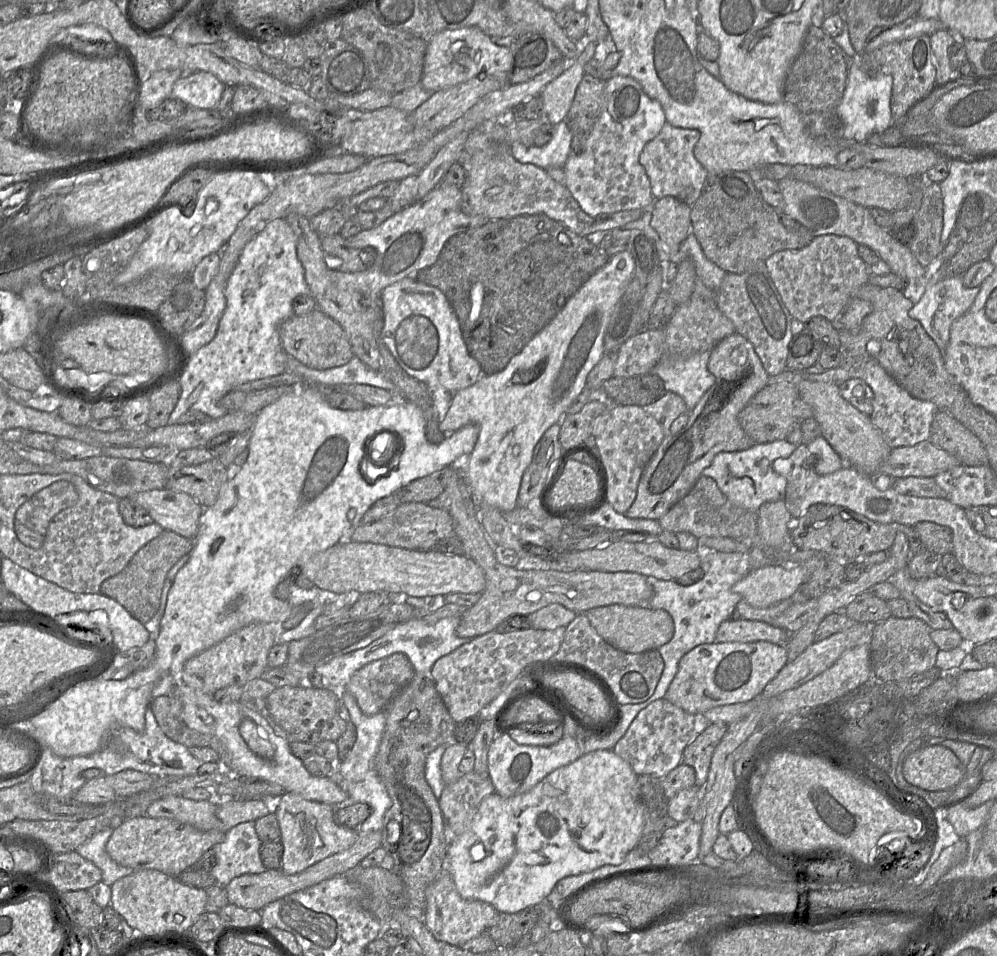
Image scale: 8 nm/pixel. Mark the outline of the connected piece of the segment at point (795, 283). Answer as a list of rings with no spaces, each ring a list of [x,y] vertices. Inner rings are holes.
[[[834,234],[815,236],[804,248],[778,251],[764,262],[790,314],[803,323],[815,316],[837,323],[855,291],[868,284],[870,276],[868,265],[858,254],[858,244]]]

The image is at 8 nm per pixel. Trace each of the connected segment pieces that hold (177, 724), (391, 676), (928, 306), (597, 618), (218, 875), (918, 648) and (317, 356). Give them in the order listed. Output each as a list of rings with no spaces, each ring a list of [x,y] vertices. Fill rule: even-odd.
[[[173,695],[152,699],[150,708],[162,730],[173,740],[187,747],[211,747],[218,754],[224,770],[230,770],[231,754],[215,735],[189,728],[182,719],[182,703]]]
[[[394,653],[358,669],[351,676],[345,690],[355,697],[365,715],[374,715],[385,710],[393,698],[412,681],[415,674],[414,667],[407,657],[403,653]]]
[[[962,275],[946,276],[929,284],[922,297],[910,309],[909,316],[921,323],[927,334],[944,352],[949,343],[953,322],[970,309],[978,293],[978,287],[964,285]]]
[[[611,604],[589,609],[584,614],[606,642],[627,653],[658,649],[668,643],[674,634],[674,621],[671,615],[662,609]]]
[[[255,821],[243,822],[226,832],[224,841],[215,844],[216,864],[210,871],[219,886],[225,887],[233,878],[243,874],[260,874],[267,870],[260,857],[262,841],[255,830]]]
[[[892,615],[888,619],[876,623],[870,644],[872,679],[880,683],[899,682],[935,667],[937,653],[940,649],[931,639],[931,630],[924,621],[913,616],[897,618]]]
[[[318,309],[306,315],[293,315],[284,321],[279,336],[283,351],[310,368],[324,370],[342,366],[354,356],[350,341],[342,327]]]

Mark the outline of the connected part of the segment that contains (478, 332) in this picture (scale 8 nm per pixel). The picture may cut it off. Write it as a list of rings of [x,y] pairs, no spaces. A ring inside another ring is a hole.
[[[544,214],[520,215],[493,219],[457,233],[444,244],[436,262],[419,270],[414,280],[441,290],[460,324],[469,354],[478,362],[483,374],[503,370],[509,361],[562,310],[581,286],[608,261],[601,249]]]

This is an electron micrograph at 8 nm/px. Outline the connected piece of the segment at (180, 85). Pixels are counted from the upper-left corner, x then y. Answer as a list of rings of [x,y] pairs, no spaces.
[[[209,72],[182,75],[174,84],[171,97],[203,110],[216,109],[226,85]]]

